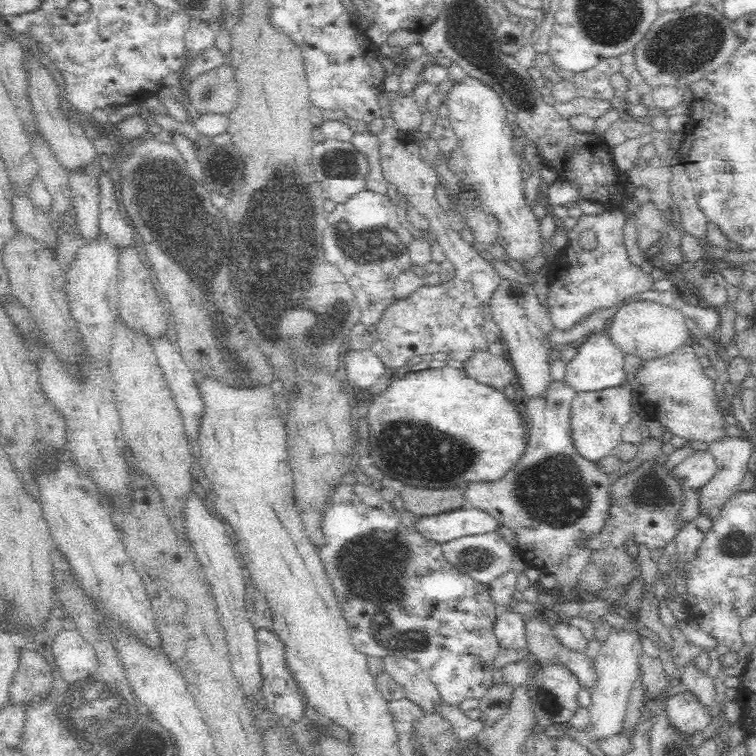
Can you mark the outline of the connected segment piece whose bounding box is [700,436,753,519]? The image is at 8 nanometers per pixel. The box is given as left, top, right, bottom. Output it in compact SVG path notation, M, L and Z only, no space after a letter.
M724 436L709 443L708 449L719 468L716 477L700 489L700 504L702 513L713 519L743 482L753 445L748 437Z

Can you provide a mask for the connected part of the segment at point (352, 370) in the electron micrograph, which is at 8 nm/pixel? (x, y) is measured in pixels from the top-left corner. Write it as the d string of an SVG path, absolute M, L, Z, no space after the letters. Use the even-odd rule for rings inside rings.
M350 350L345 353L348 381L356 390L369 390L384 374L386 365L374 350Z

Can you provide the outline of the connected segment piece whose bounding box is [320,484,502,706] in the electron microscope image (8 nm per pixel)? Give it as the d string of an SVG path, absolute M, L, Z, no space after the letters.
M342 484L336 488L336 493L330 498L327 508L324 510L322 531L328 540L324 552L320 552L324 568L328 572L328 580L333 586L337 603L348 624L348 632L351 634L352 643L356 650L365 657L377 658L383 660L384 658L400 658L402 660L413 660L418 663L424 672L428 674L430 680L436 685L436 688L442 693L442 698L445 704L450 706L457 706L466 698L481 699L488 689L496 683L498 676L494 673L494 658L500 652L501 644L498 635L496 635L497 621L499 620L500 611L492 600L490 588L488 585L482 584L474 580L468 573L460 571L452 563L448 562L443 552L443 544L430 540L423 536L416 524L423 520L422 516L415 514L408 510L408 508L394 508L392 504L387 502L380 508L366 507L361 499L352 492L351 484Z

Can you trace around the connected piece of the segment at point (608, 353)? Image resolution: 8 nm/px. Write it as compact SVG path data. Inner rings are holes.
M608 332L591 334L577 349L576 355L565 364L564 384L574 392L602 392L620 387L626 372L623 370L625 353L618 348Z

